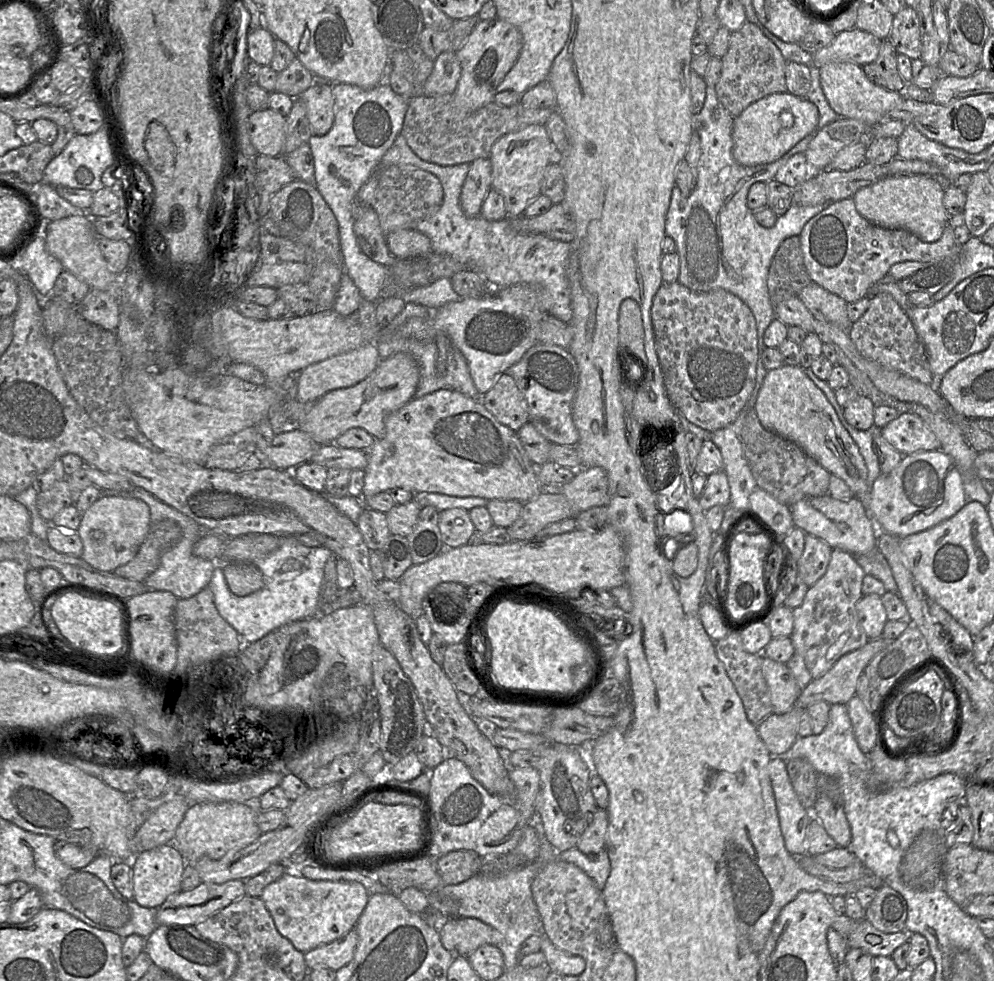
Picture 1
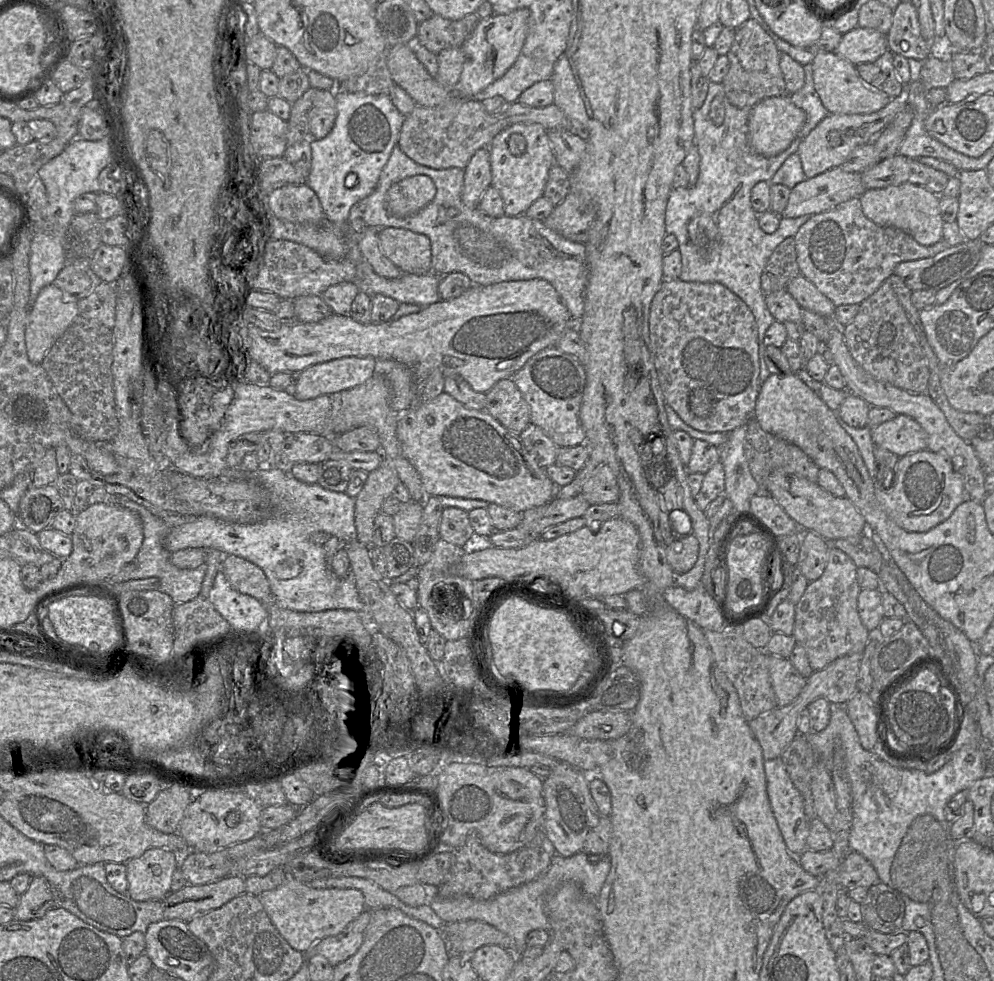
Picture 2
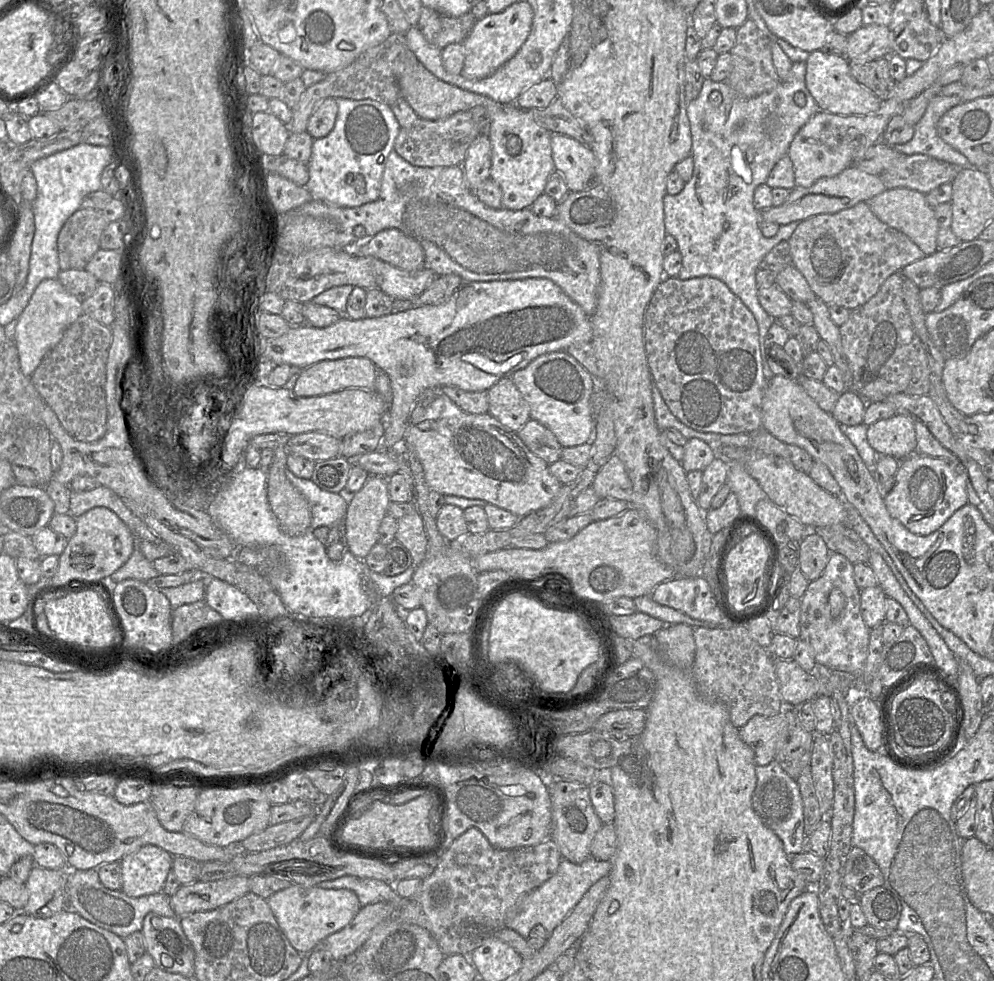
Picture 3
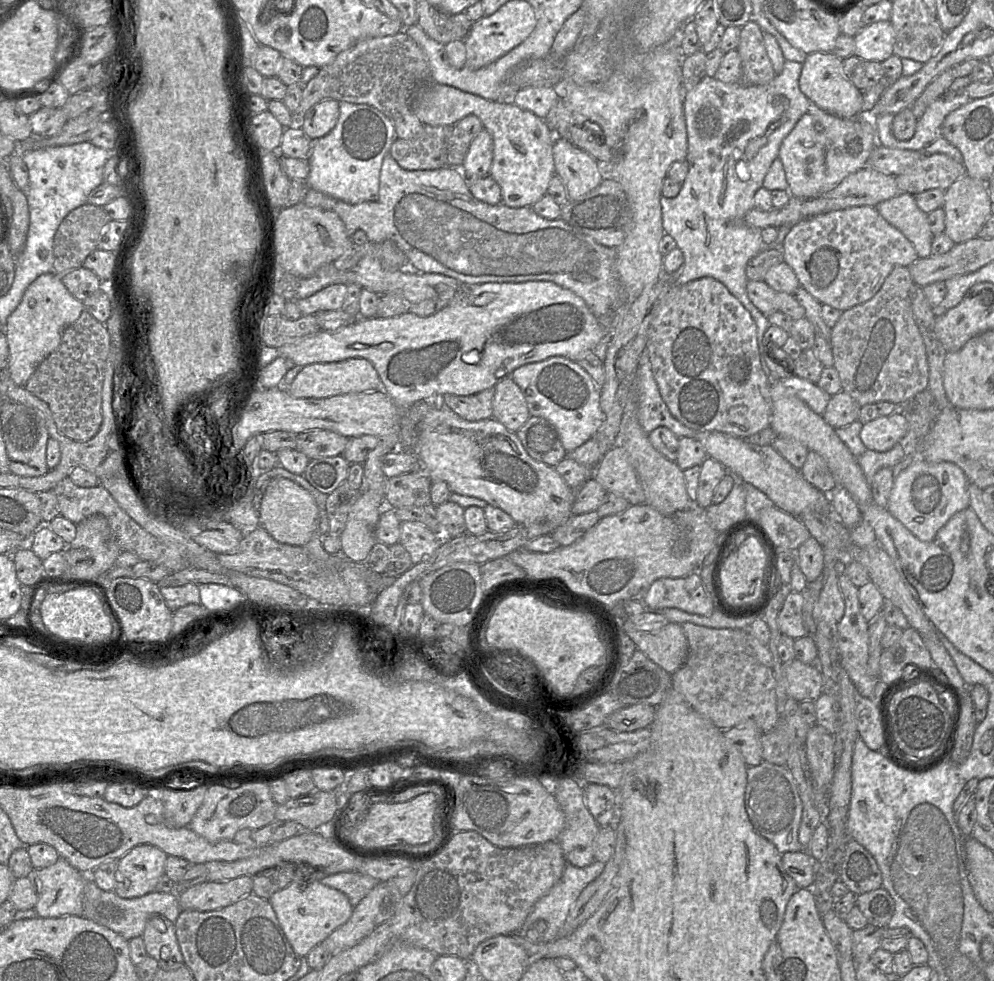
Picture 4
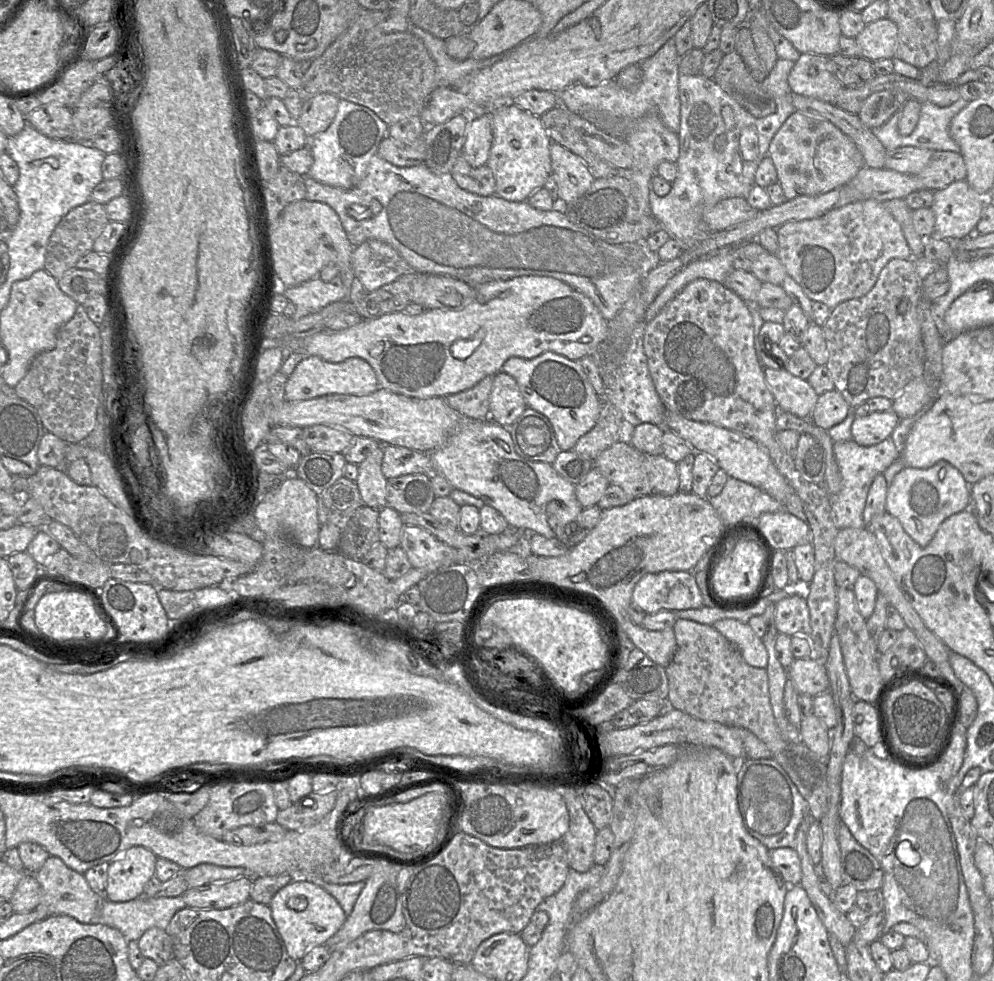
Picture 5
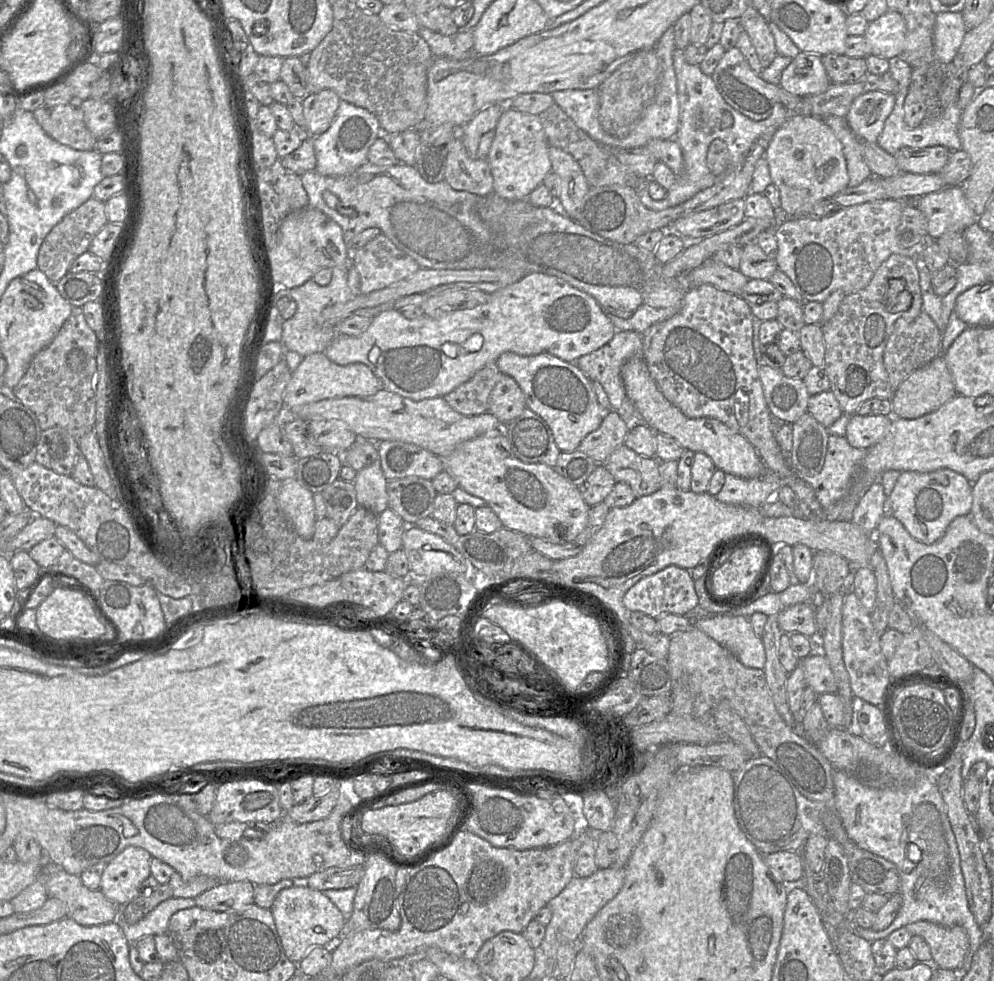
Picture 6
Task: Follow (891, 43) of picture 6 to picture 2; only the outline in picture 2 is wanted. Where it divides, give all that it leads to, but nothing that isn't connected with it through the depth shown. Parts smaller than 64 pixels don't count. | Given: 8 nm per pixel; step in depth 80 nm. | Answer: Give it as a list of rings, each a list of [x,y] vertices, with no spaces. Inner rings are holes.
[[[857,26],[842,35],[834,53],[859,65],[876,61],[887,50],[887,35],[875,29]]]

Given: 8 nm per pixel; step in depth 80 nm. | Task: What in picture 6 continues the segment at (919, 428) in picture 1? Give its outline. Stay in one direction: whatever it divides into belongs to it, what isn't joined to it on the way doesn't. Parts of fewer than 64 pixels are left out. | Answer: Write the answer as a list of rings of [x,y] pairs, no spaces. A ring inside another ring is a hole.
[[[855,413],[849,418],[845,438],[854,448],[868,449],[882,439],[892,420],[893,417],[889,415]]]

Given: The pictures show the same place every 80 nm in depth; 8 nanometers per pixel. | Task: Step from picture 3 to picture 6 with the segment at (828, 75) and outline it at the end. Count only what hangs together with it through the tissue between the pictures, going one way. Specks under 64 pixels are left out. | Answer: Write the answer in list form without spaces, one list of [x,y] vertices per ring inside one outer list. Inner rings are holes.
[[[800,51],[782,72],[779,86],[799,97],[825,92],[831,81],[821,57],[815,53]]]

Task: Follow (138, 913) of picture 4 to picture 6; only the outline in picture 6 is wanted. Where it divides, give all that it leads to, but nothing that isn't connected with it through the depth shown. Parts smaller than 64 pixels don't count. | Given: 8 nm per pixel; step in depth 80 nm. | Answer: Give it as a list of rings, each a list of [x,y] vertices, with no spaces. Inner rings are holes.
[[[171,897],[158,904],[143,919],[134,925],[128,925],[120,918],[119,908],[118,917],[114,922],[118,923],[122,928],[130,947],[130,944],[134,944],[142,937],[167,933],[171,916],[179,910],[194,906],[196,906],[194,898]]]

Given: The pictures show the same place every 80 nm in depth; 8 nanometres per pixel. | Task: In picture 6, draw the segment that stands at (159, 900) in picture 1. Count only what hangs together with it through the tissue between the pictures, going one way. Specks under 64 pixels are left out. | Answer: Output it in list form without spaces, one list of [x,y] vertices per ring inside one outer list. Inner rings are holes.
[[[128,846],[105,867],[99,890],[113,904],[122,907],[141,894],[141,884],[151,875],[151,854]]]

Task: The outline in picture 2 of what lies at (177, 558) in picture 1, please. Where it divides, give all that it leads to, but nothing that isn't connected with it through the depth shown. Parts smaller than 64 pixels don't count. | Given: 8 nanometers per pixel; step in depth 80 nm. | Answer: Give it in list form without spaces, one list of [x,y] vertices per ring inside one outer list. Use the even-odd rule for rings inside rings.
[[[113,495],[113,503],[107,503],[111,505],[119,505],[123,508],[129,509],[138,514],[141,519],[143,525],[143,533],[144,539],[141,545],[141,548],[134,559],[134,571],[131,572],[131,579],[145,579],[150,577],[156,577],[160,580],[160,589],[162,593],[169,595],[175,604],[185,603],[195,599],[202,587],[202,583],[205,577],[205,568],[204,566],[197,567],[195,569],[181,569],[176,567],[171,562],[171,554],[169,551],[166,550],[164,547],[164,539],[171,531],[171,527],[179,527],[179,526],[168,526],[161,518],[155,516],[151,513],[146,507],[130,500],[130,499],[123,499],[119,497],[125,497],[122,495]]]

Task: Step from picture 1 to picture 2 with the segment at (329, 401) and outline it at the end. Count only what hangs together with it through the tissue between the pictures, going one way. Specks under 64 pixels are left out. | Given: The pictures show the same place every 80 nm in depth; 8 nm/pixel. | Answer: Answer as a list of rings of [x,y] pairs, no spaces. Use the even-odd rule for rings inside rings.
[[[372,375],[361,385],[330,394],[330,399],[333,436],[341,435],[361,426],[374,427],[379,435],[380,451],[383,458],[392,463],[400,481],[408,489],[411,501],[423,502],[426,494],[421,478],[415,467],[404,457],[396,435],[398,418],[402,413],[397,413],[390,407],[390,389],[385,378],[380,375]]]

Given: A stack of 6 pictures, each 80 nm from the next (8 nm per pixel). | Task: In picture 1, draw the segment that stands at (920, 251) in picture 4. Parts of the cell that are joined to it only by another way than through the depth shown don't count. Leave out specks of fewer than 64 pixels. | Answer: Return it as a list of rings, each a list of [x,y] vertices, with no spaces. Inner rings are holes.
[[[900,174],[886,176],[857,190],[852,198],[858,213],[872,224],[888,229],[905,229],[924,242],[939,240],[948,223],[943,206],[944,189],[931,176]]]

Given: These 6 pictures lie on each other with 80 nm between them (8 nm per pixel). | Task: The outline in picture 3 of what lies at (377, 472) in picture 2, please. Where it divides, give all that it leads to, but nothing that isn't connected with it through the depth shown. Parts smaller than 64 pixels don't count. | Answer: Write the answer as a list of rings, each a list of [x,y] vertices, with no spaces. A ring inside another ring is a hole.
[[[368,476],[362,489],[348,497],[344,518],[347,551],[364,560],[378,543],[378,530],[390,503],[388,478]]]

